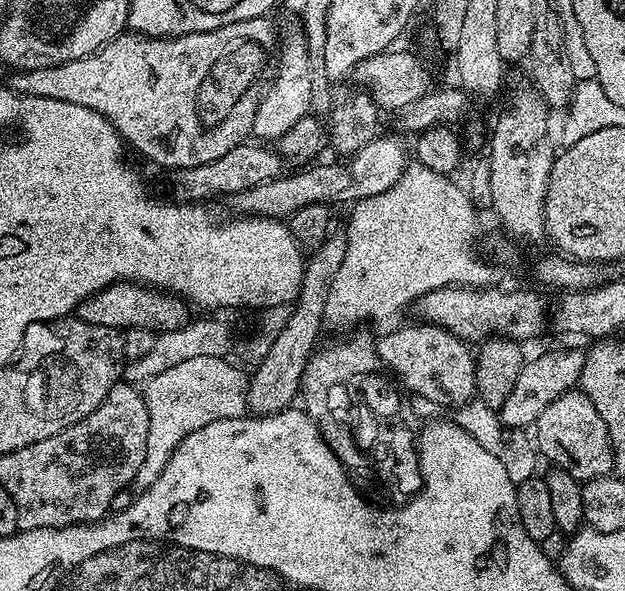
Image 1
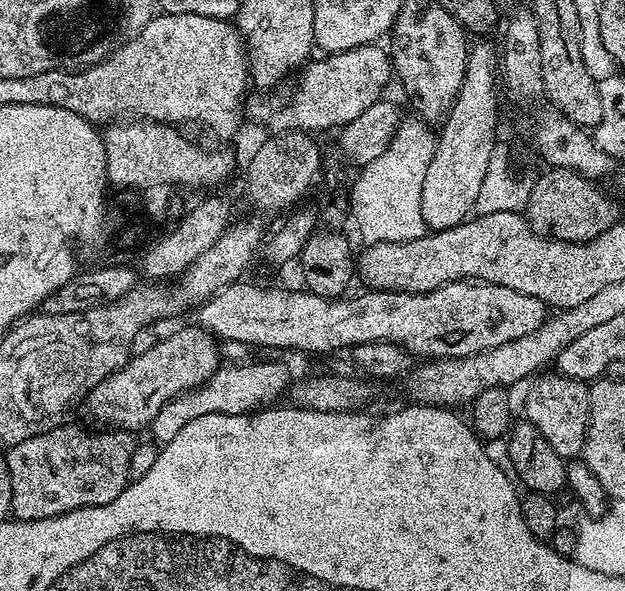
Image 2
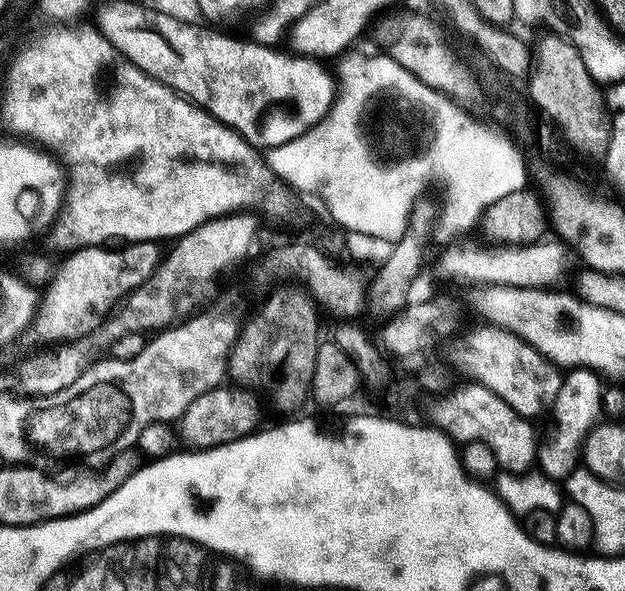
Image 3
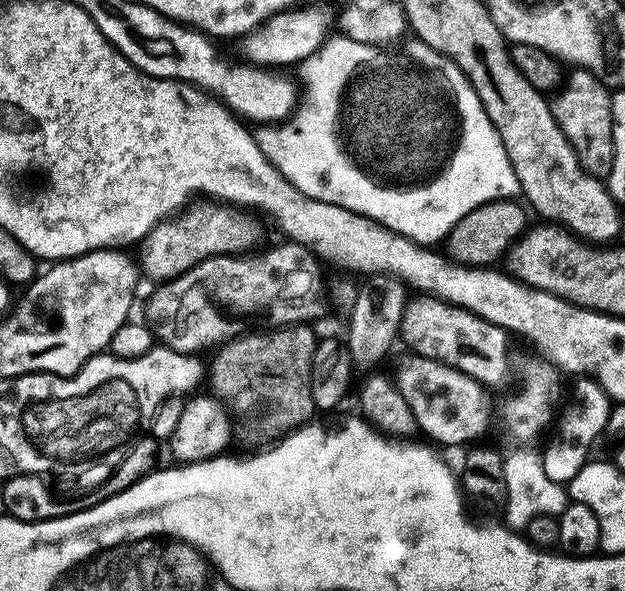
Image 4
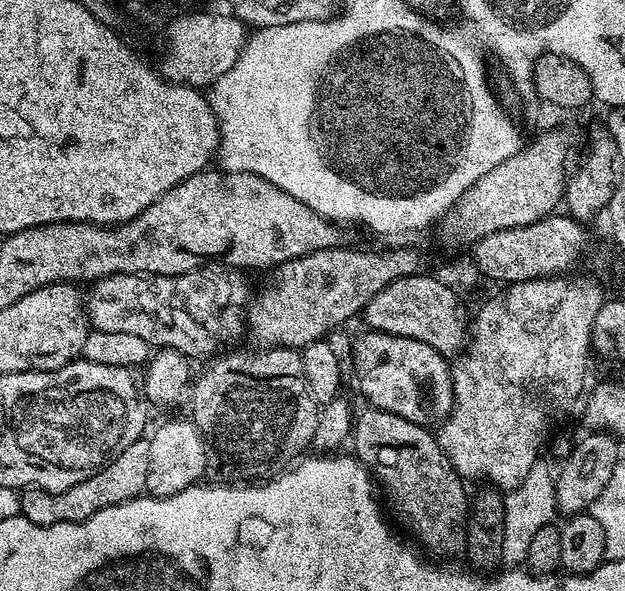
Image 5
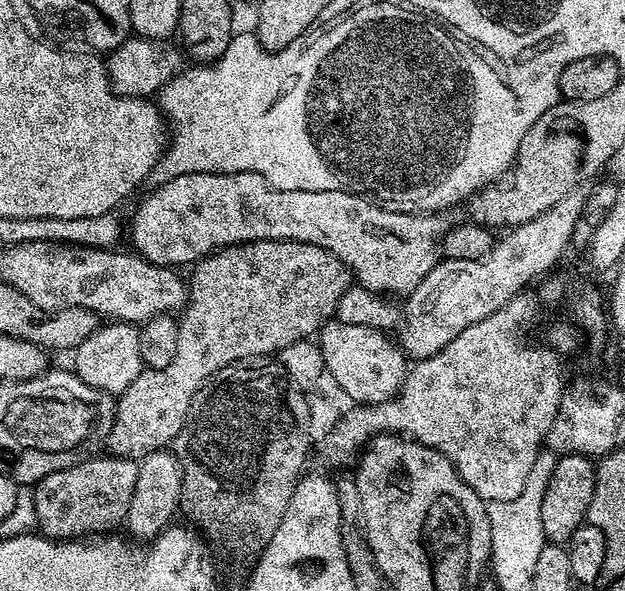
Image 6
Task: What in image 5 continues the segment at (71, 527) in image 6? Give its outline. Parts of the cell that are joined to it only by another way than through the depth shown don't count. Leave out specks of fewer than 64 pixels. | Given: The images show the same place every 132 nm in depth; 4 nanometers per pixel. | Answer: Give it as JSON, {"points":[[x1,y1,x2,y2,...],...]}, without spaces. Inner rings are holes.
{"points":[[147,439,135,440,126,450,117,452,103,468,90,478,77,484,71,484,59,492,50,492,46,488,26,488,20,492,20,515,30,522,50,526,61,522,85,520,98,510,106,510,115,504,134,500,145,495,146,474,149,473,149,449]]}

